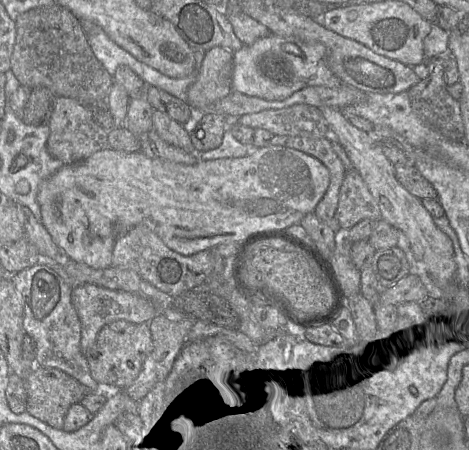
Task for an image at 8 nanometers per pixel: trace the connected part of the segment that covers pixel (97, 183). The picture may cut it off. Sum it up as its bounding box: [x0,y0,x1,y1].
[37,145,330,269]

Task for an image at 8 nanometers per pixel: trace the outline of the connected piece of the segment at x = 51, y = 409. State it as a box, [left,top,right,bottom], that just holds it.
[25,364,89,429]

